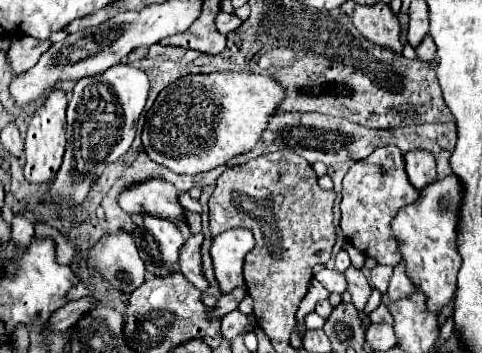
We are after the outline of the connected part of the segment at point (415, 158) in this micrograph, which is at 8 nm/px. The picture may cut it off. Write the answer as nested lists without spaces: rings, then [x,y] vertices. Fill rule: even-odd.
[[[422,149],[408,151],[404,155],[404,163],[406,163],[408,179],[416,189],[422,189],[428,183],[436,181],[436,161],[430,155],[430,151],[422,151]]]

